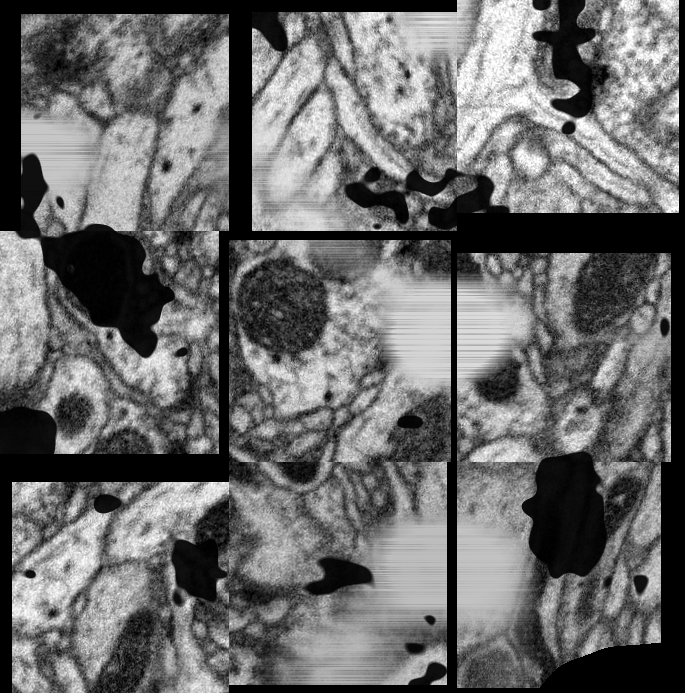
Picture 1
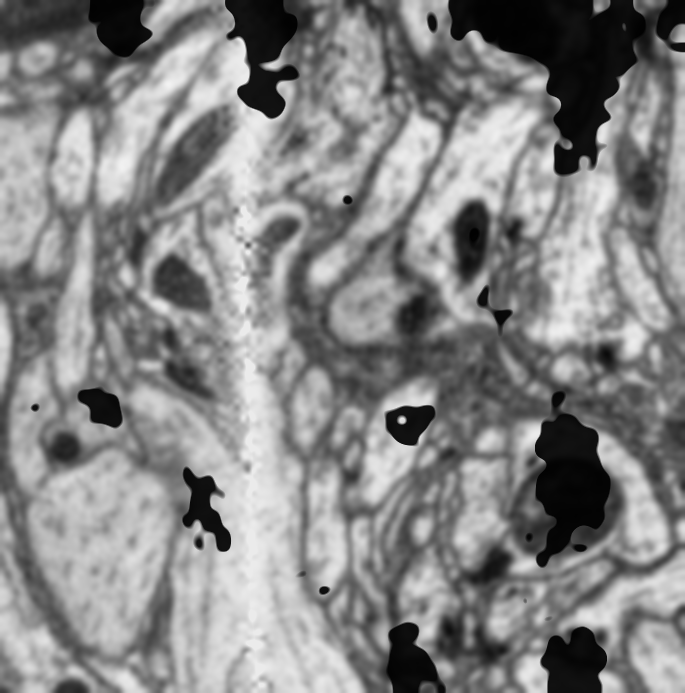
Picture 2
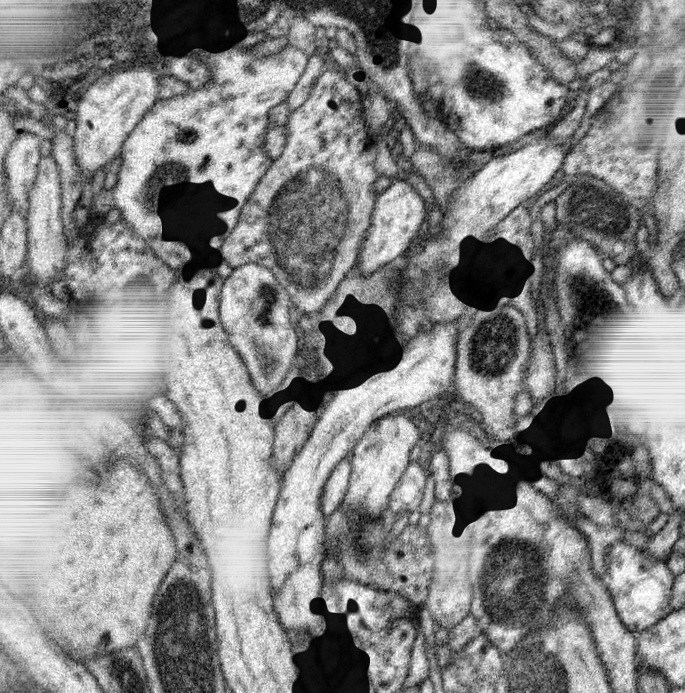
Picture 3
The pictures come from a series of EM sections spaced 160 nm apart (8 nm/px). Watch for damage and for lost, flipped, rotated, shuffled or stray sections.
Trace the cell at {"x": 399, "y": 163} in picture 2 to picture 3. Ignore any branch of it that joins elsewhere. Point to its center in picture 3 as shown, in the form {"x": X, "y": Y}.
{"x": 400, "y": 218}

